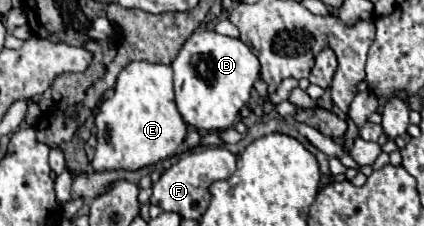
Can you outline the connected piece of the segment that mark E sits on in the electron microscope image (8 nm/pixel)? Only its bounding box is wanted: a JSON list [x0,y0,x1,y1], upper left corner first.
[92,60,188,170]

